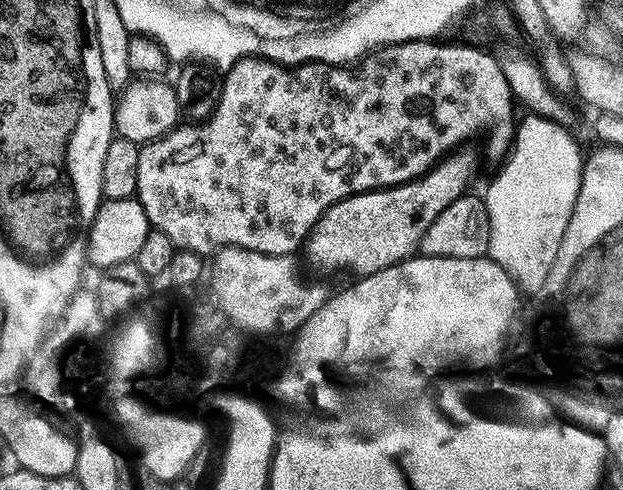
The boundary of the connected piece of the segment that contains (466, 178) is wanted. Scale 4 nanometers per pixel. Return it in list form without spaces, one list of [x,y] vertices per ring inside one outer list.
[[[468,150],[453,151],[431,172],[408,184],[351,196],[326,210],[306,244],[307,251],[312,251],[313,262],[328,272],[346,268],[363,278],[413,259],[420,252],[422,238],[426,230],[434,226],[438,214],[450,210],[454,202],[469,195],[471,188],[468,187],[476,172],[476,156],[464,151]]]

